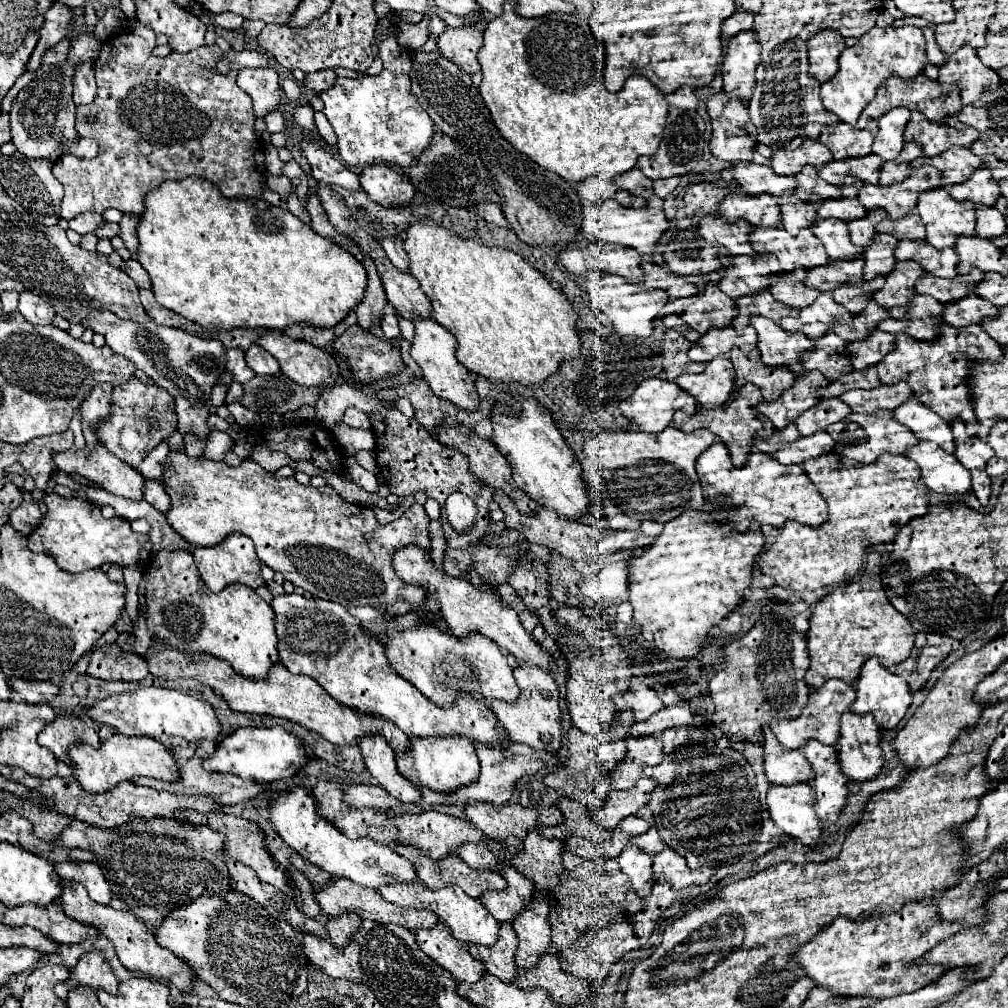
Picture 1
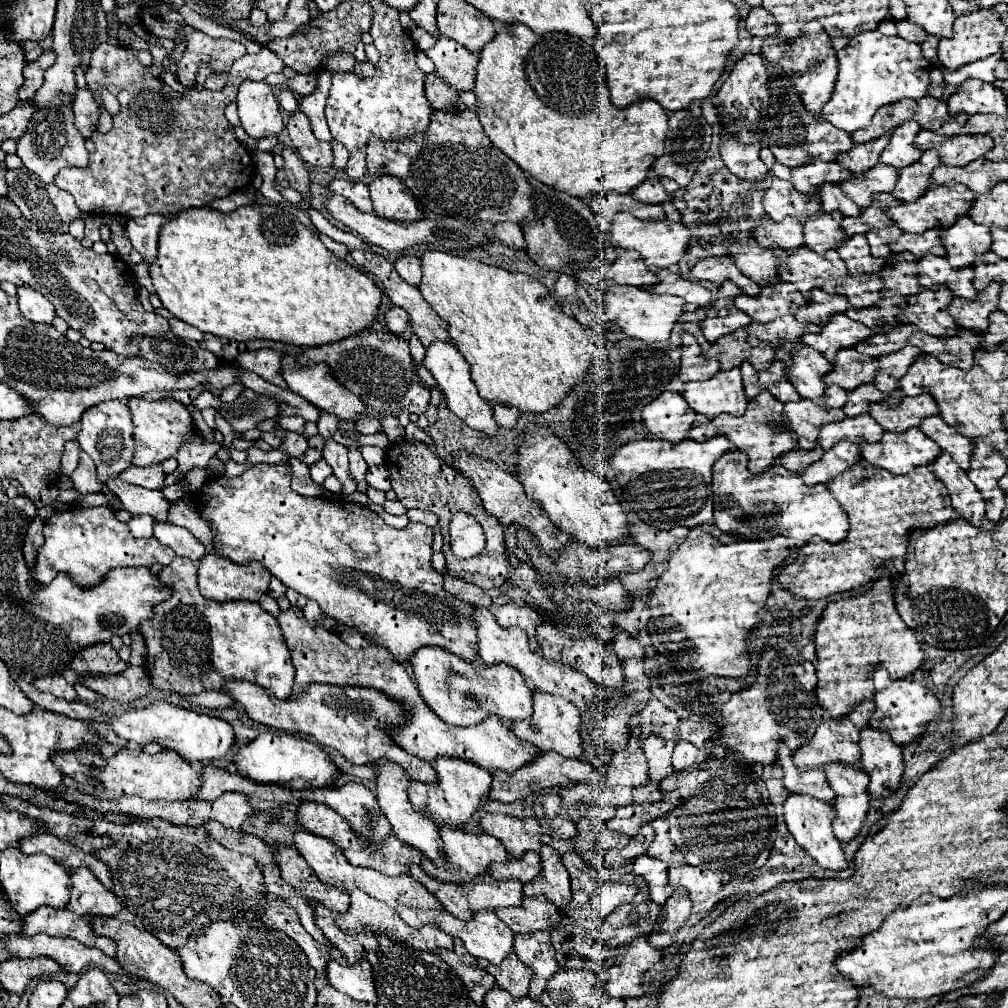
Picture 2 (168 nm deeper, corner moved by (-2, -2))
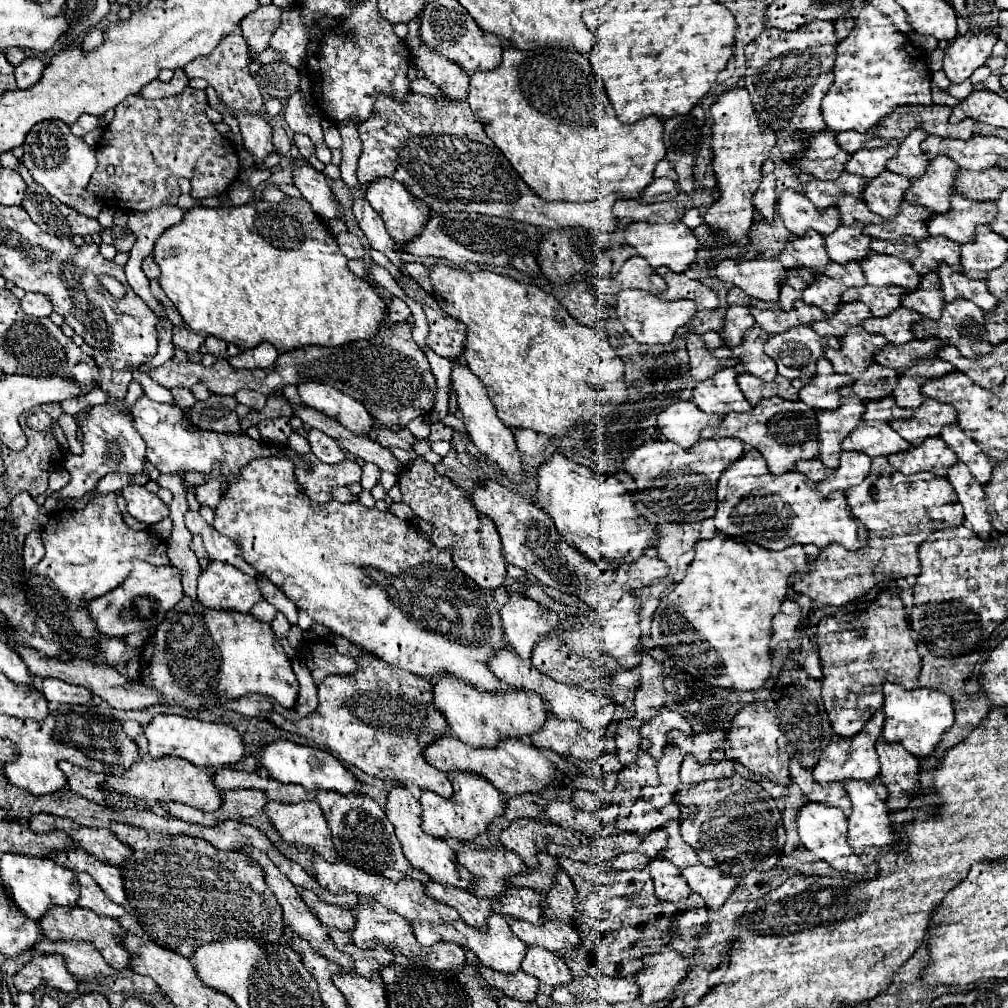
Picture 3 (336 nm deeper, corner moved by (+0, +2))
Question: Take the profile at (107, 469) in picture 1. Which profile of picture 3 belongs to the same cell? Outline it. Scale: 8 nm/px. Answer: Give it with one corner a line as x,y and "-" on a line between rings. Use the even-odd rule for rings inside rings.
130,484
124,488
122,496
128,502
128,512
138,520
148,526
160,522
162,518
168,516
168,506
152,492
148,492
144,486

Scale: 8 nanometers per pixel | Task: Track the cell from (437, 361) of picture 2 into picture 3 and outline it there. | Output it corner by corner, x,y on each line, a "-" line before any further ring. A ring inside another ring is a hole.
458,360
452,362
452,374
450,376
452,376
452,390
456,392
456,398
458,398
458,410
462,412
462,422
466,424
468,436
472,438
472,442
478,446
478,450
482,454
486,454
486,458
494,460
512,482
522,482
524,472
522,472
520,452
518,452
518,448
514,444
514,434
496,416
496,410
494,410
494,406
492,406
492,402
490,402
490,398
486,394
484,384
478,380
478,376
474,376
470,372
468,366
464,366

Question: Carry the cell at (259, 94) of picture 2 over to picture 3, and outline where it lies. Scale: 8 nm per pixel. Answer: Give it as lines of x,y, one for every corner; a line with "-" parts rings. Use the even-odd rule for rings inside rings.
252,112
238,116
238,122
246,150
250,150
256,158
256,164
260,164
268,154
274,152
272,126
268,118
264,118
262,112

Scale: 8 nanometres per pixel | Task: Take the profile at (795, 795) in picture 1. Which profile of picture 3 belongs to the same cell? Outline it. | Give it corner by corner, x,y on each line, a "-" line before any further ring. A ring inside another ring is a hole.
808,802
804,804
798,814
796,814
796,824
798,824
798,834
800,834
800,840
802,844
818,858
818,860
824,860
828,862
834,870
846,874
846,872
852,872
852,874
864,874
866,868
864,864
860,862
860,858
854,854
854,850
848,846
846,842
846,814
840,810
840,808
832,808
832,806
824,806
824,804
818,804
818,802

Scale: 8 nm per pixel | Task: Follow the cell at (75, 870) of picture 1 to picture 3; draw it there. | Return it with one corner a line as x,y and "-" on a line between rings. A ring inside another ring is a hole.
80,874
80,898
78,898
78,906
94,910
100,916
110,916
110,918
120,918
124,916
124,908
120,904
114,904
104,892
102,888
98,888
98,884
86,876

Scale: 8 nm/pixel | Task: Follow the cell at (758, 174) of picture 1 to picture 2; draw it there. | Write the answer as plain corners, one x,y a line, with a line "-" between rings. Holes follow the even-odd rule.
772,178
770,188
766,190
764,208
768,216
776,222
780,222
784,216
798,218
800,222
810,220
818,214
822,214
820,198
816,196
804,196
802,192
796,192
792,182
784,182
780,178

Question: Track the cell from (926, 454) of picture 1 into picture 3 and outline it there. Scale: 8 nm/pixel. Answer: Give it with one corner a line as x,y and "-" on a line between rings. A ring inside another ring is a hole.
956,462
948,468
946,478
950,480
952,488
958,494
958,500
964,508
964,518
966,522
972,526
972,530
980,536
980,538
988,538
988,532
992,530
990,524
990,512
988,506
984,502
984,490
982,484
978,484
974,480
974,476
970,474
970,470
966,468
966,464

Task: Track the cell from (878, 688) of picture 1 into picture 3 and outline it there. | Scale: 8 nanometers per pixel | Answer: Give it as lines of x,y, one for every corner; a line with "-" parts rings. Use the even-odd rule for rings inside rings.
884,682
884,740
900,742
910,754
914,756
926,756
930,754
940,736
954,724
954,710
952,710
952,698
948,694
936,692
932,688
914,688
906,690
900,684

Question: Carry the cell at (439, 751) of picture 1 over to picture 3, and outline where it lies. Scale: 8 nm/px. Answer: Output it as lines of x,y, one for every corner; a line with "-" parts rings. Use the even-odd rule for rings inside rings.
452,772
452,786
454,794
450,798
442,798
436,792
424,790
420,796
422,804
422,828
426,834
442,836
442,838
456,838
456,840
472,840
474,836
482,834
486,826
502,814
504,800
500,792
482,776
472,772

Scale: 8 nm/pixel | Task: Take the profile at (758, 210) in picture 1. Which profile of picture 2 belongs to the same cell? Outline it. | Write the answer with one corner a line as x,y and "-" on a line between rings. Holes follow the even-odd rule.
764,218
762,224
752,232
754,240
762,248
782,248
782,250
796,250
804,246
804,232
802,222
796,218
784,218
782,222
774,222
770,218

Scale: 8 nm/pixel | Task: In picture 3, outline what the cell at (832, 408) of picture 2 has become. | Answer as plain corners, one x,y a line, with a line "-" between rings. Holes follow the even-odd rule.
856,396
840,398
836,410
816,410
818,420
818,458
828,466
838,466
838,452
842,452
840,442
860,424
864,412
864,402

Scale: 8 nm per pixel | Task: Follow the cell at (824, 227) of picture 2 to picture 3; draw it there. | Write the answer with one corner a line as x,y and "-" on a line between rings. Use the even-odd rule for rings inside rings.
840,224
830,236
824,236
826,254
830,260
846,264
850,260
862,260
870,252
870,236
862,234
862,224

